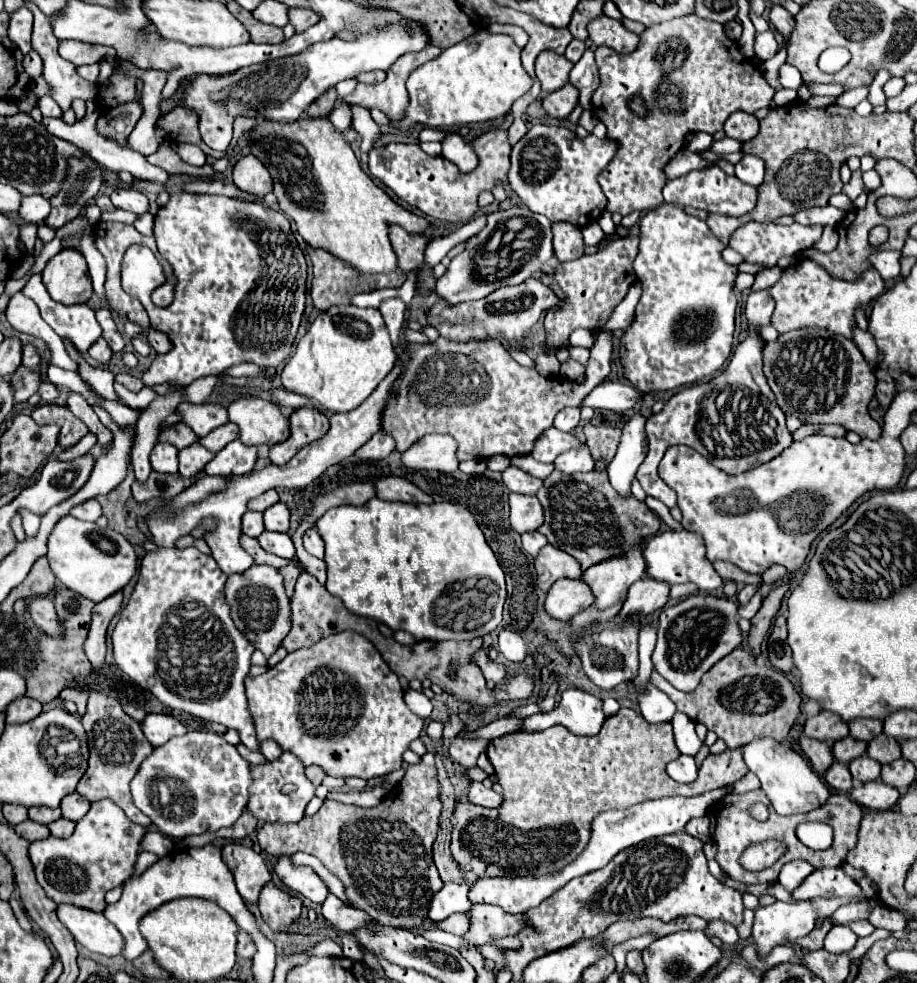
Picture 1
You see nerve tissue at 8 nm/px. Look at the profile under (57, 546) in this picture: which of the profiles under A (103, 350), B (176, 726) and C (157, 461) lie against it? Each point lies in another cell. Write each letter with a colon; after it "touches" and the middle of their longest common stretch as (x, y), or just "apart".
A: apart
B: apart
C: apart

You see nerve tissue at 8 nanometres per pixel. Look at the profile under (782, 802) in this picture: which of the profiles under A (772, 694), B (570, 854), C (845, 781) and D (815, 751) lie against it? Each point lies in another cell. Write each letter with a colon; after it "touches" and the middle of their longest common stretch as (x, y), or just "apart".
A: touches (765, 737)
B: touches (744, 759)
C: touches (826, 785)
D: touches (813, 769)

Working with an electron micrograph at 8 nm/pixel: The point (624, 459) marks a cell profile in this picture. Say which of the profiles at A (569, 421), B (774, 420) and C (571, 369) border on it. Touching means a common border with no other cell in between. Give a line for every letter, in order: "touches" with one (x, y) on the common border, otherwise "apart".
A: apart
B: touches (647, 447)
C: apart

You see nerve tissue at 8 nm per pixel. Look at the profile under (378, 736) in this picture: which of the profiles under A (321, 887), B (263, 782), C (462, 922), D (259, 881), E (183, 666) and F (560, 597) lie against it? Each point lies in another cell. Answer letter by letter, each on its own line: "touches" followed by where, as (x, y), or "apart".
A: apart
B: touches (295, 755)
C: apart
D: apart
E: touches (249, 710)
F: apart

